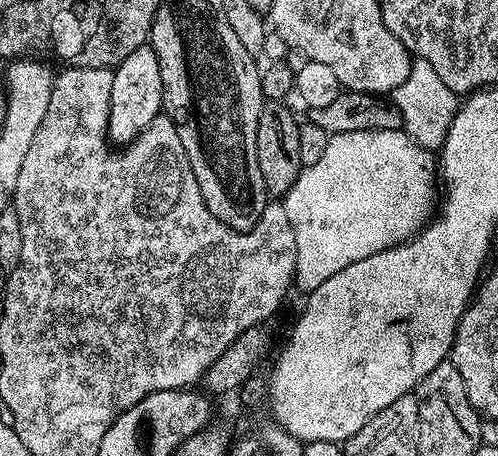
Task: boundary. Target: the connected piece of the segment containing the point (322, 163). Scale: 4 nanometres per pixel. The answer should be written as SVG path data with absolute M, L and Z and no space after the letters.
M404 130L330 135L323 157L319 157L315 165L302 167L295 185L291 185L283 197L291 229L295 229L296 290L308 293L319 289L319 285L323 285L327 277L335 277L339 269L347 269L347 265L355 265L355 261L363 261L363 257L371 257L413 238L431 218L436 187L438 190L439 163L434 152L421 147Z

